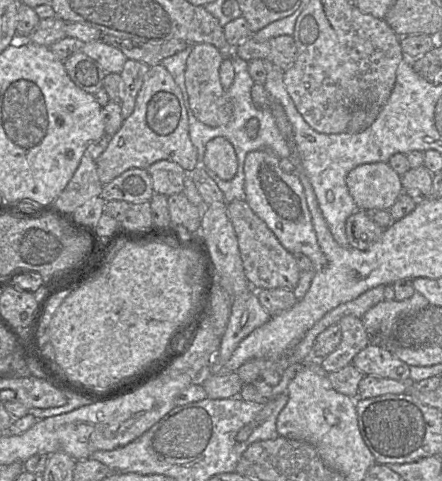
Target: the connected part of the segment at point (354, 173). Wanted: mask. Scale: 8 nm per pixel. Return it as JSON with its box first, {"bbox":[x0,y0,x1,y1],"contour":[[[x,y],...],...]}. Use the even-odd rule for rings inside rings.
{"bbox":[346,162,403,210],"contour":[[[384,162],[355,167],[348,173],[346,184],[358,210],[389,210],[403,193],[401,175]]]}

